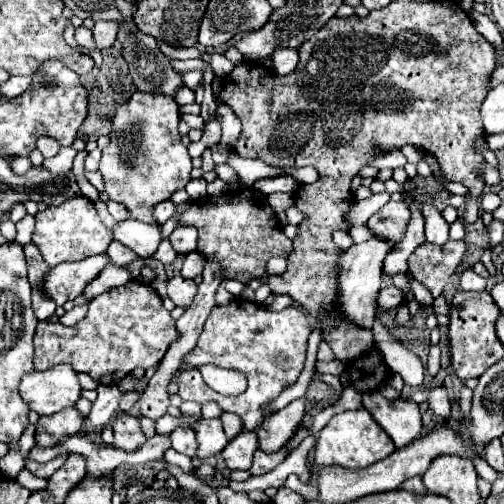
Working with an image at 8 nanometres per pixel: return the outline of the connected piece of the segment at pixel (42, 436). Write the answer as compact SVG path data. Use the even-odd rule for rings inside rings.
M66 408L62 412L56 412L54 416L40 416L36 424L36 436L34 436L36 446L52 448L62 440L68 440L72 434L80 432L82 422L84 420L76 408Z

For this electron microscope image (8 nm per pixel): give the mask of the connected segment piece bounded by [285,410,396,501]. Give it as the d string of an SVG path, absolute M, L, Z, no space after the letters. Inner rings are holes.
M356 410L356 412L342 412L336 414L318 434L316 440L316 450L314 450L314 462L312 462L311 478L304 487L293 487L293 476L291 474L285 481L286 487L298 492L305 500L317 499L318 497L318 471L326 466L342 466L350 470L362 470L372 466L374 462L390 456L394 452L394 442L386 432L372 420L372 416L366 410Z

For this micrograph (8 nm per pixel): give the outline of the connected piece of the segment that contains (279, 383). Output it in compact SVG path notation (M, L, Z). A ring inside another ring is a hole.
M236 298L230 306L212 308L198 344L186 356L186 362L194 368L178 374L182 400L192 400L198 404L214 400L224 412L238 414L246 430L254 430L262 422L262 406L274 400L286 386L294 384L304 370L310 330L312 326L308 316L296 306L290 306L282 312L270 312L262 304ZM202 364L216 364L220 368L242 372L248 378L248 390L240 396L222 396L214 392L202 380L202 374L198 370Z

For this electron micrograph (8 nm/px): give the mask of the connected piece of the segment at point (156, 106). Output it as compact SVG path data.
M134 92L126 104L120 104L112 120L110 144L102 150L100 174L104 176L106 194L122 202L132 218L154 224L152 206L168 200L174 190L184 188L190 180L192 160L178 134L178 104L170 96Z

